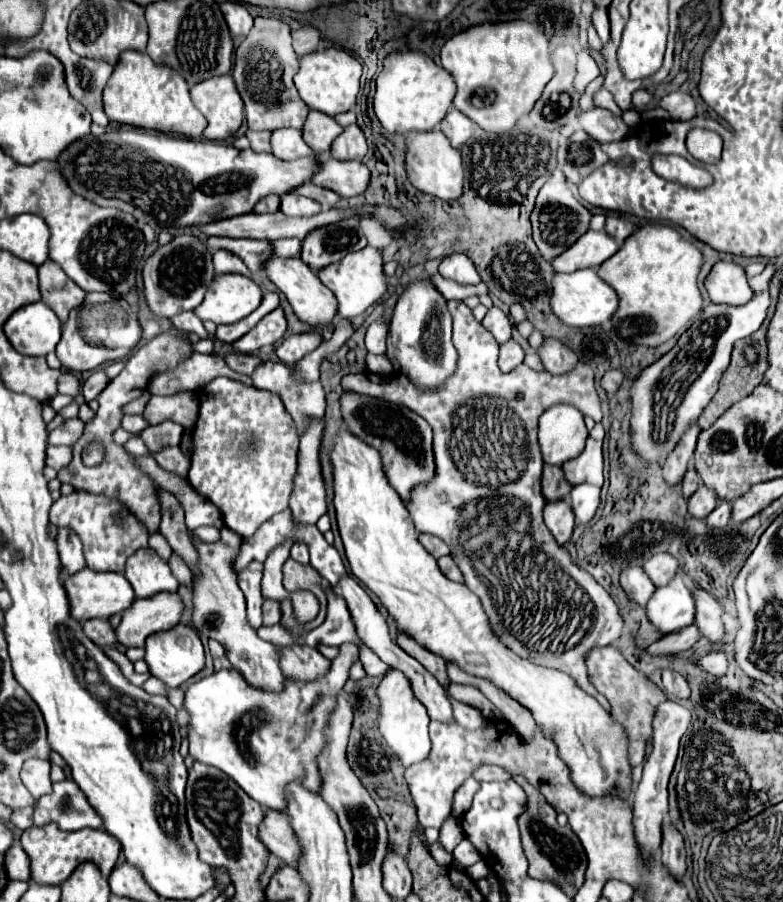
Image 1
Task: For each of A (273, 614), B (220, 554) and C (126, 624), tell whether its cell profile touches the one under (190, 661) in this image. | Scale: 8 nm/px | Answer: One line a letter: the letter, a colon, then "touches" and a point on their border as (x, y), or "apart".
A: apart
B: touches (194, 628)
C: touches (159, 631)

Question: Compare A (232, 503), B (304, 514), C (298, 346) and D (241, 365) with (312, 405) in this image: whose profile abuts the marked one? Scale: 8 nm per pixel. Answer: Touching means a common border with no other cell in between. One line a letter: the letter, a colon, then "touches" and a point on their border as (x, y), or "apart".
A: touches (283, 405)
B: touches (307, 422)
C: touches (285, 363)
D: touches (257, 368)

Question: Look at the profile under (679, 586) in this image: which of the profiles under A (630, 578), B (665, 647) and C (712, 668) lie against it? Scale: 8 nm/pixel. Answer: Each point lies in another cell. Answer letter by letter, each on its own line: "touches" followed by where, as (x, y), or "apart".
A: touches (650, 597)
B: touches (677, 630)
C: apart

